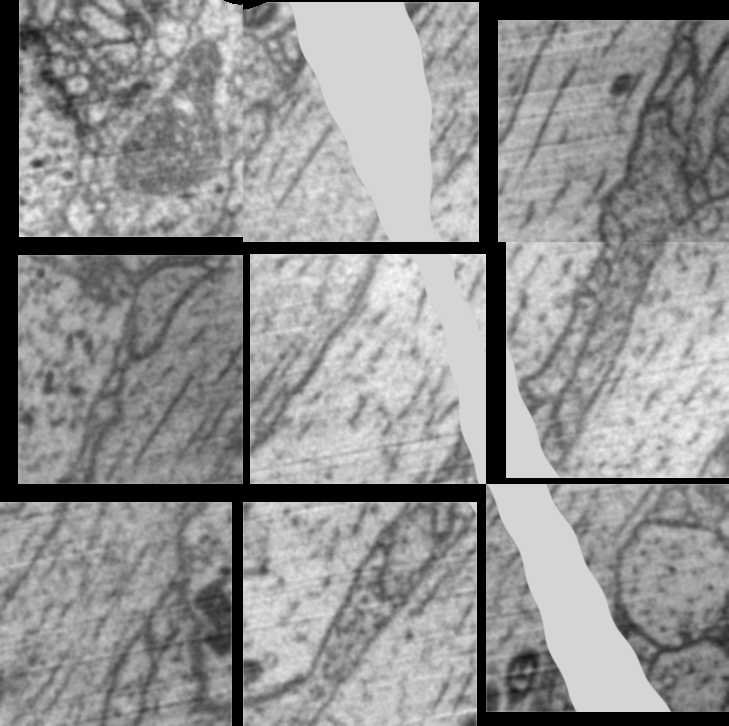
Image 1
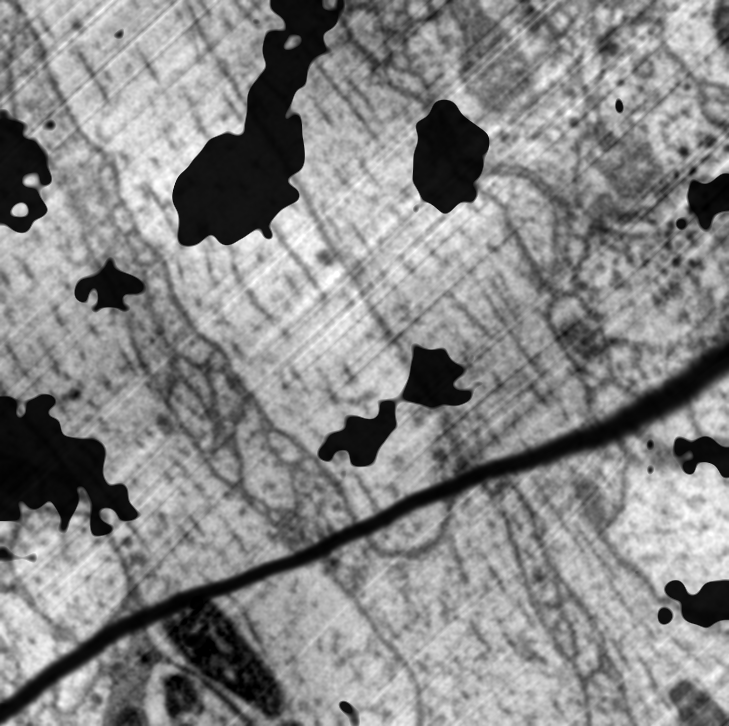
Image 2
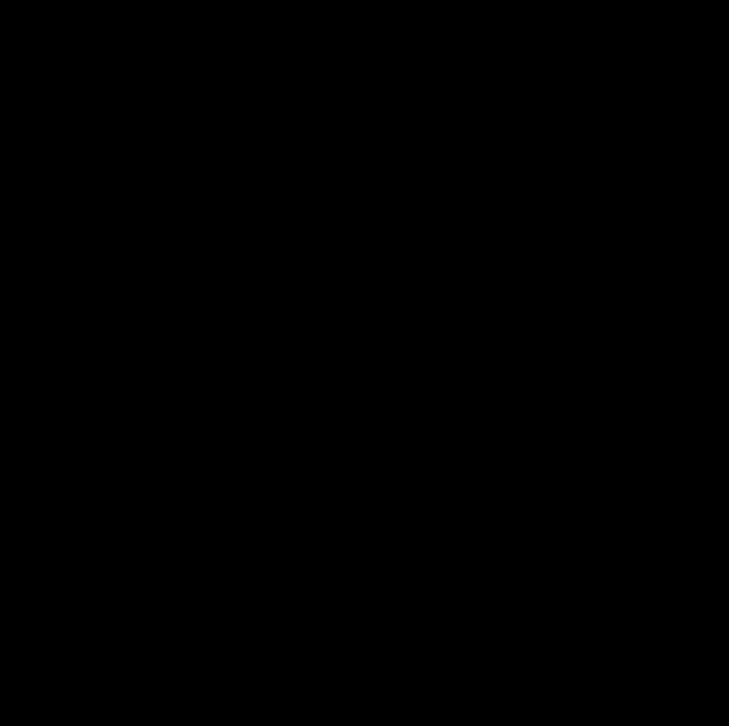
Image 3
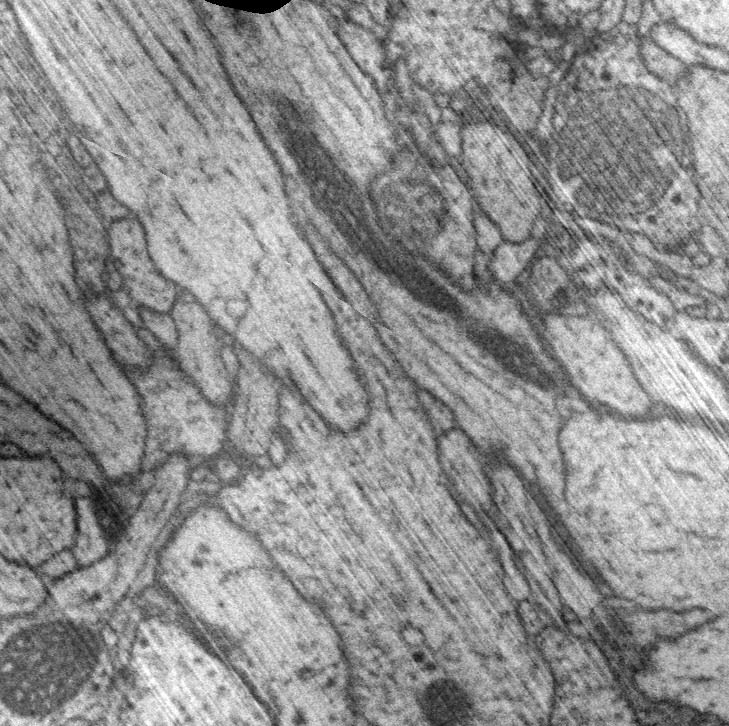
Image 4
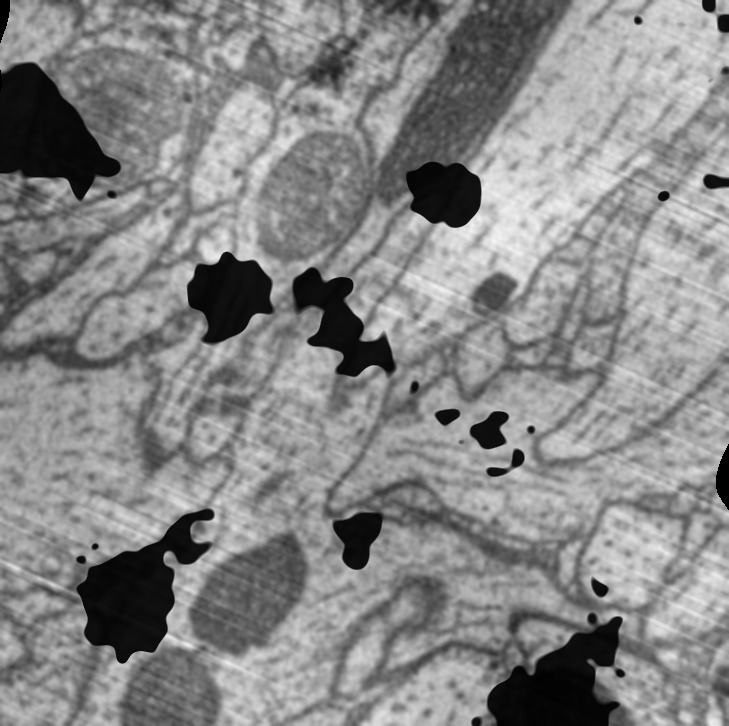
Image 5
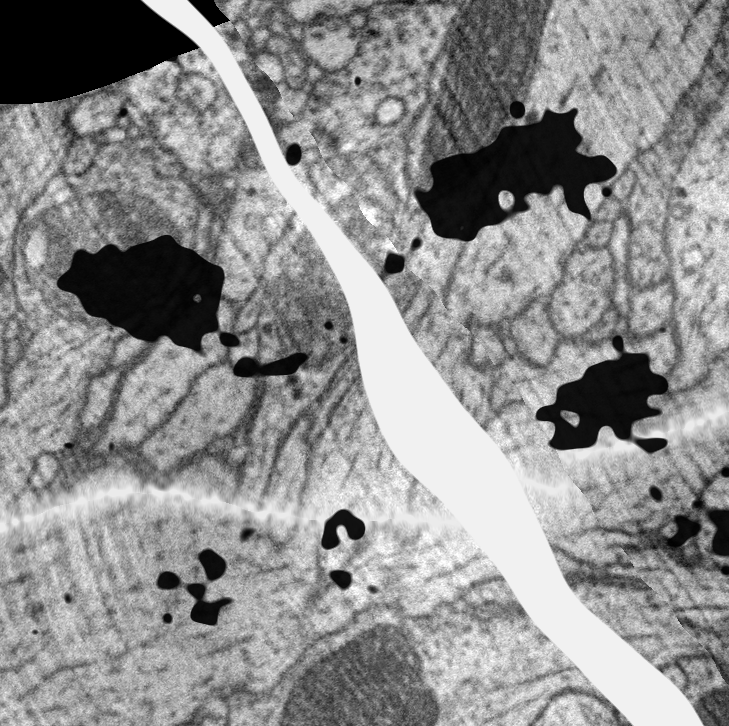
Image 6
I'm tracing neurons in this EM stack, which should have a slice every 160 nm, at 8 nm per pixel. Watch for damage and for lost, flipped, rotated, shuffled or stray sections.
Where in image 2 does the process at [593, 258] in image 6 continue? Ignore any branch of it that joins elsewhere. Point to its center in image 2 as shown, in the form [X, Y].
[182, 341]

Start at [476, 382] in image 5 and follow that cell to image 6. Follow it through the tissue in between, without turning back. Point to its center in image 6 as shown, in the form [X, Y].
[536, 341]

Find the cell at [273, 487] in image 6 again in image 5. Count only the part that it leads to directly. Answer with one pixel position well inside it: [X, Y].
[212, 431]

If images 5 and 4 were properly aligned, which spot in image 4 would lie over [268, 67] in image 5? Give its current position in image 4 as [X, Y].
[466, 78]

